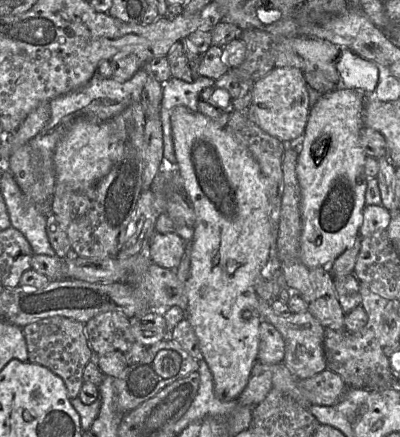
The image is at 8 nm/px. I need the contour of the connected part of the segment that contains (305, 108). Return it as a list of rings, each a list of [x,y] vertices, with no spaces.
[[[275,67],[255,83],[249,113],[264,132],[287,144],[303,135],[310,109],[308,85],[303,71],[295,67]]]

